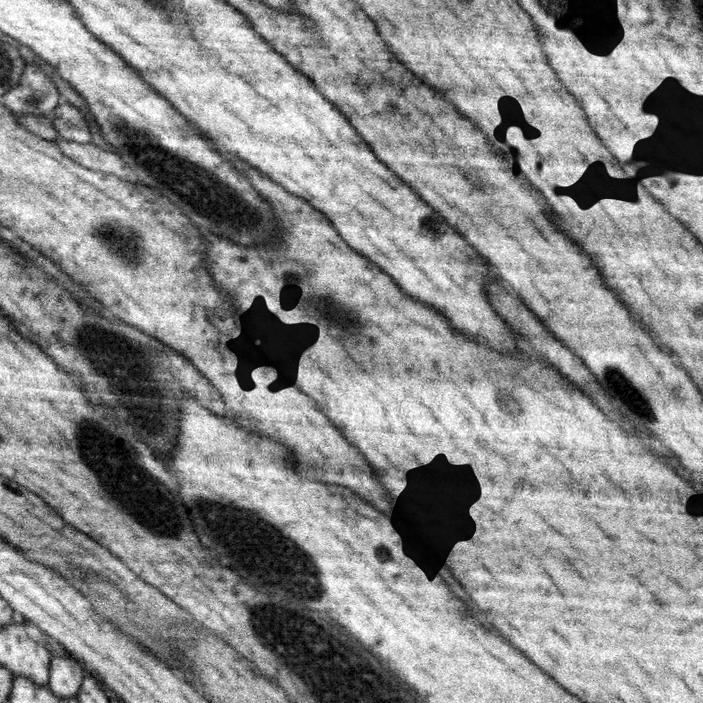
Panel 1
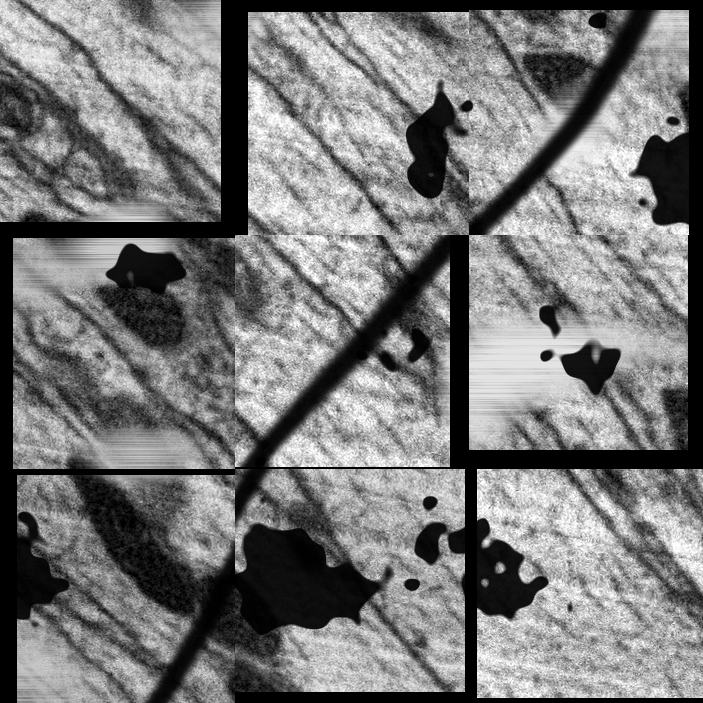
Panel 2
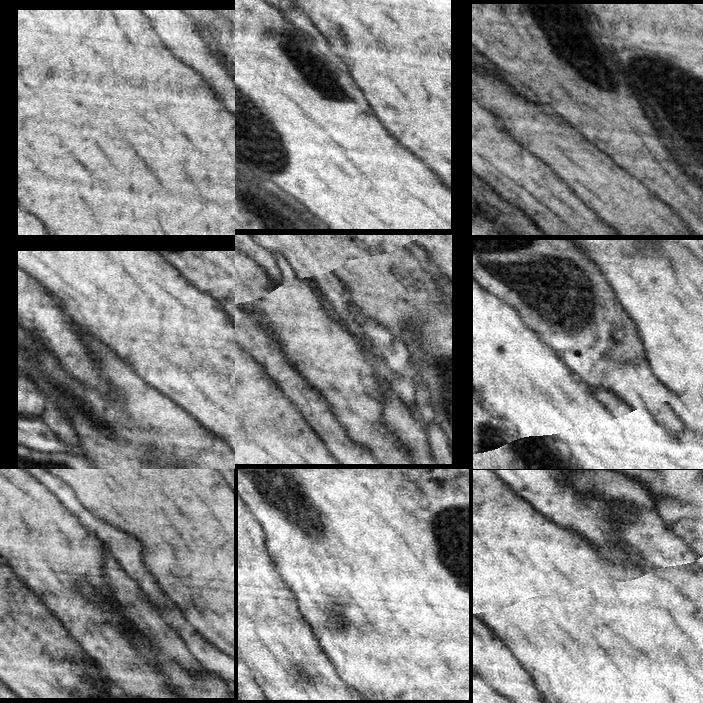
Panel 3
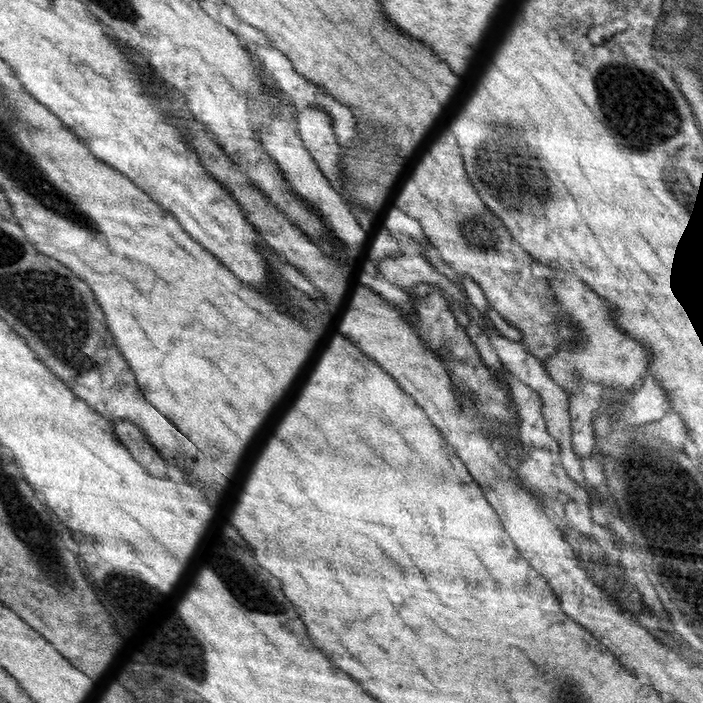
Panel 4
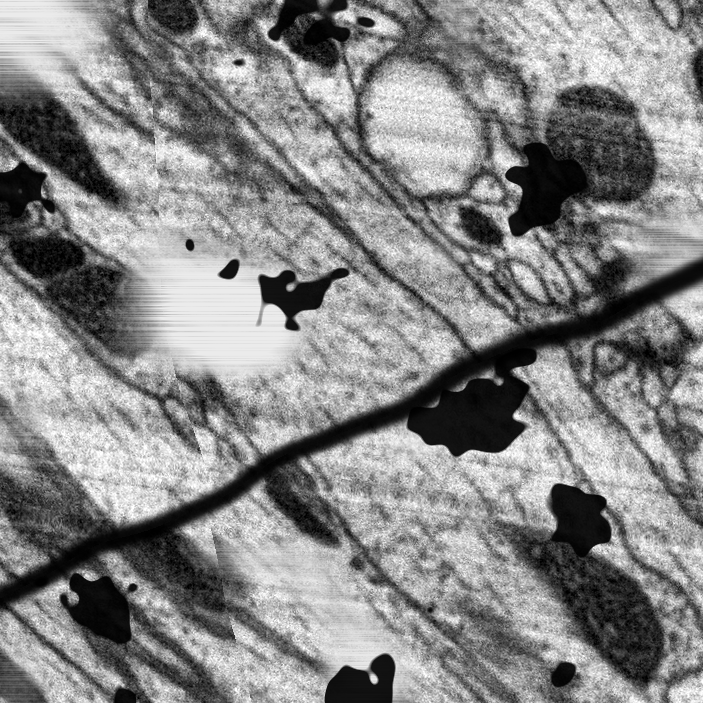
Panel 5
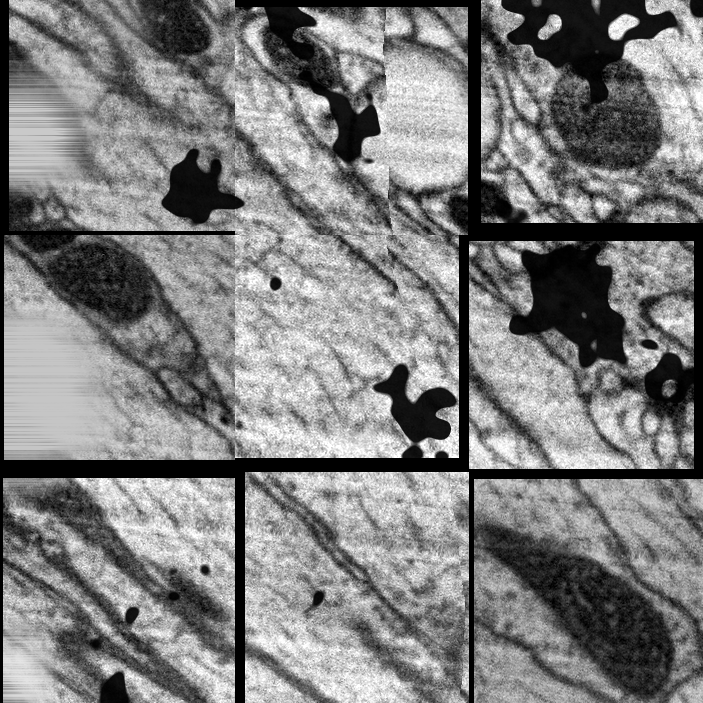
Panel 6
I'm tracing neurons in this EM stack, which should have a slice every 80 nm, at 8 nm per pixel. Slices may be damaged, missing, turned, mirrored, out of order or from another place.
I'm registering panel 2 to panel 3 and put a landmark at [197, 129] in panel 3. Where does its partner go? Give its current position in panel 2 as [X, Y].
[646, 628]

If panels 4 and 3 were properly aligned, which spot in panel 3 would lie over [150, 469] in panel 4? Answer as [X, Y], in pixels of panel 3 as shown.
[667, 418]

